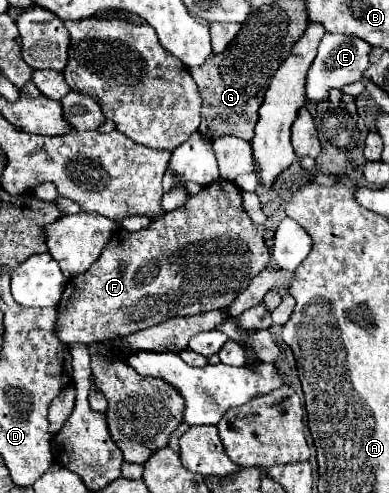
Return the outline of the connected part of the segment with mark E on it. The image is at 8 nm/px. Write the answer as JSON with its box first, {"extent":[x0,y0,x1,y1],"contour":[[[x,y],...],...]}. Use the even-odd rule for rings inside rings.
{"extent":[305,33,371,105],"contour":[[[325,33],[325,37],[319,43],[319,53],[317,53],[315,61],[311,63],[311,69],[307,71],[307,79],[305,79],[307,105],[317,105],[317,103],[325,101],[329,97],[331,89],[343,89],[345,85],[359,81],[363,77],[365,69],[369,67],[369,53],[371,53],[371,45],[367,45],[363,39]]]}

